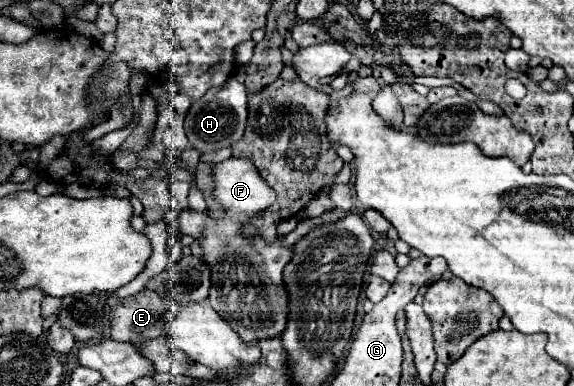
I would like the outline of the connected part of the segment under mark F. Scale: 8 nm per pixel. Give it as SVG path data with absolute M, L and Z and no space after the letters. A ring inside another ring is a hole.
M231 157L213 165L213 197L225 211L221 219L213 219L207 211L183 209L179 215L181 235L191 235L203 249L203 261L211 271L209 303L229 323L243 341L271 339L285 331L289 317L289 295L285 291L283 267L291 261L293 249L283 247L281 239L267 243L259 235L247 241L239 235L243 225L249 225L253 217L259 217L277 199L275 191L257 173L251 159Z

